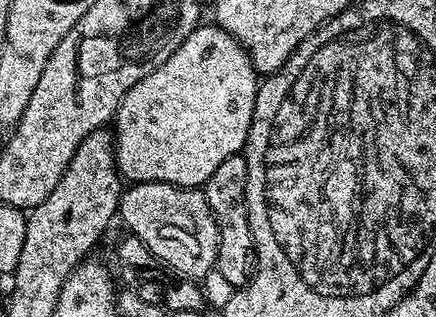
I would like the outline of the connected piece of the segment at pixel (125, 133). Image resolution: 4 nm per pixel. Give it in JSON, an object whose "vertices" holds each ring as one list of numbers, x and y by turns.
{"vertices":[[216,23,205,24,198,24,193,33,187,35,187,39,183,39,183,43,179,43,175,55,171,55,171,59,167,59,167,63,163,63,163,67,155,67,155,71,151,71,151,75,139,79,139,83,135,83,135,87,131,87,127,91,127,95,123,95,123,103,117,108,115,118,115,126,117,125,117,129,115,128,115,148,117,150,117,170,121,172,121,176,126,182,158,181,159,183,182,185,184,189,201,187,204,186,207,179,211,179,215,167,219,167,219,163,223,163,223,159,231,159,244,150,245,140,249,137,253,122,259,74,253,65,253,60,249,58,249,52,228,31]]}

